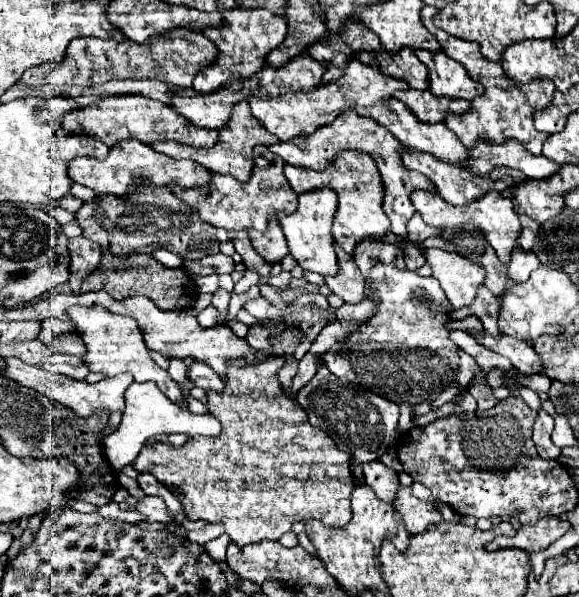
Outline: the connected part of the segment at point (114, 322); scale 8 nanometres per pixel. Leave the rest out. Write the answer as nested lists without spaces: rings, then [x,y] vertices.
[[[72,306],[68,310],[68,318],[74,326],[72,332],[76,332],[76,336],[80,336],[80,340],[86,346],[86,354],[84,354],[82,362],[86,364],[86,368],[90,372],[100,372],[104,376],[118,376],[122,372],[130,372],[136,382],[152,380],[152,382],[158,384],[158,388],[166,396],[170,396],[170,400],[186,404],[186,398],[182,396],[180,386],[170,378],[170,374],[166,370],[162,370],[156,362],[152,362],[152,358],[148,354],[148,348],[144,344],[142,332],[140,332],[134,318],[114,314],[114,312],[110,312],[102,306],[94,306],[94,308]]]

